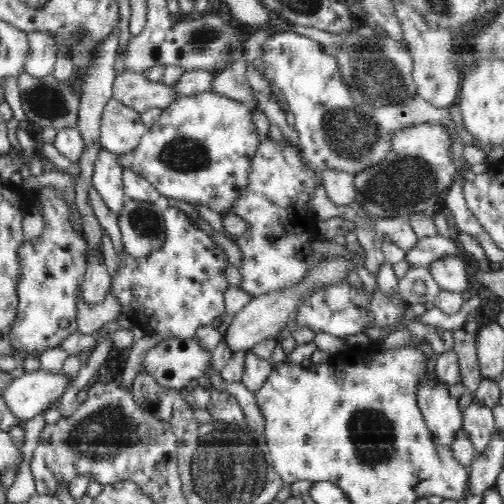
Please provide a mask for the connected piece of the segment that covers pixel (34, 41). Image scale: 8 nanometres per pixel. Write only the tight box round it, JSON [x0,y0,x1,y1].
[24,32,58,78]

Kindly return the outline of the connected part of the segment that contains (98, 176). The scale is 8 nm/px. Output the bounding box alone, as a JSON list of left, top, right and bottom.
[93,148,127,217]

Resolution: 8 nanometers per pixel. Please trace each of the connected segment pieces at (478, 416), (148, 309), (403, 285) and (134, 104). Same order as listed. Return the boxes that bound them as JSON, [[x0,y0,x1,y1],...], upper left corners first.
[[462,398,495,454],[106,205,229,340],[398,265,441,305],[112,72,177,113]]

